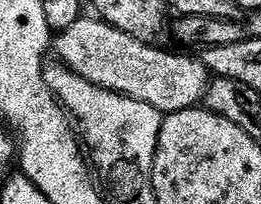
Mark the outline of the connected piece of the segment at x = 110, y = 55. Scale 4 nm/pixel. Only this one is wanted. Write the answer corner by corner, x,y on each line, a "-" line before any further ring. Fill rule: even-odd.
81,17
71,28
57,32
52,47
56,55
58,51
62,66
84,77
84,81
144,101
144,105
152,105
152,109
163,113
199,106
210,87
212,76
201,58
194,56
193,59
190,53
173,55
170,51
161,51
161,46
136,41
136,37
120,33
120,29
97,17

